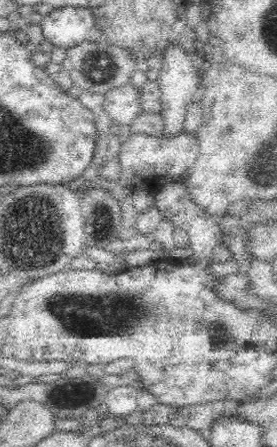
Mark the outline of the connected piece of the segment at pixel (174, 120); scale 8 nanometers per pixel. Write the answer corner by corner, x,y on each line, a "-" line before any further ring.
167,40
167,46
160,53
163,57
161,69
158,70
158,85
160,86
160,99
162,109
160,112
164,116
166,126
166,136
181,133
183,131
183,121
186,109
193,105
193,95
200,85
196,78
196,72
192,58
189,53
175,40

